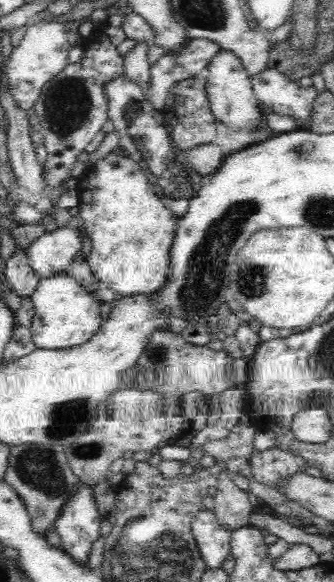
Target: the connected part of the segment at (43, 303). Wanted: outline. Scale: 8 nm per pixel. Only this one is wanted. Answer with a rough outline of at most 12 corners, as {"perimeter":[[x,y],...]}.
{"perimeter":[[66,273],[30,298],[38,349],[90,341],[104,322],[98,301]]}

